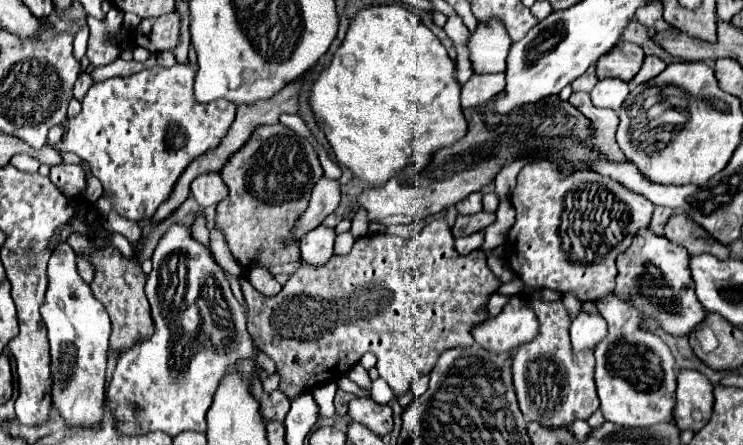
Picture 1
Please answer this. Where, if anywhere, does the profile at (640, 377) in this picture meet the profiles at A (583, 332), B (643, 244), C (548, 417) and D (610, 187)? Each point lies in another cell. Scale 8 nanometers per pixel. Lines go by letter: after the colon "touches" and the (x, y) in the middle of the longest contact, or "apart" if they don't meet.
A: touches (606, 329)
B: touches (630, 303)
C: touches (594, 380)
D: touches (604, 296)

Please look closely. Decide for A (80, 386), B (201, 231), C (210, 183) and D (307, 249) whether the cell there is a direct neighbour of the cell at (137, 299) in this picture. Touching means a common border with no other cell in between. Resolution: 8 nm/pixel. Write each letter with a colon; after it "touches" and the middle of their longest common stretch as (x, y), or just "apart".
A: touches (105, 311)
B: apart
C: apart
D: apart

